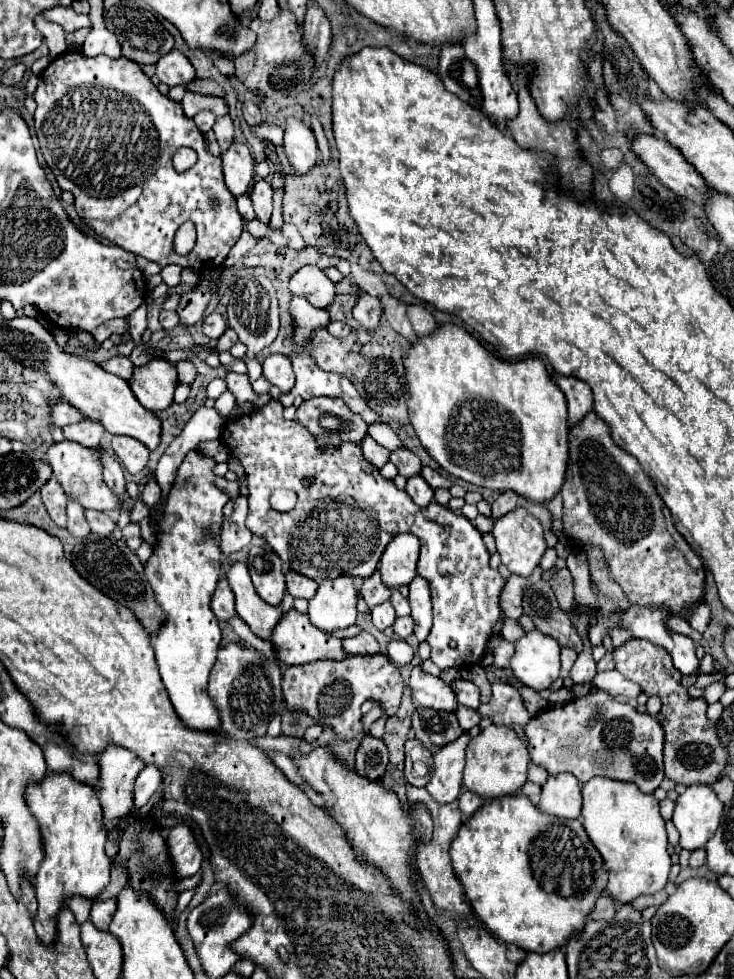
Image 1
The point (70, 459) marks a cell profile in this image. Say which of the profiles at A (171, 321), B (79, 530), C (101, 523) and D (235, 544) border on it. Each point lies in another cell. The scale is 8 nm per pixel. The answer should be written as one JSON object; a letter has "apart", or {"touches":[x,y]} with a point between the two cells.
{"A":"apart","B":{"touches":[78,504]},"C":{"touches":[98,510]},"D":"apart"}

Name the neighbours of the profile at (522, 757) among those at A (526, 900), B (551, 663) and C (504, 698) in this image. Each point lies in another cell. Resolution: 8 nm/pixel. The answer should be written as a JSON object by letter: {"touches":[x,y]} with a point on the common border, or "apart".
{"A":{"touches":[501,796]},"B":"apart","C":{"touches":[502,725]}}

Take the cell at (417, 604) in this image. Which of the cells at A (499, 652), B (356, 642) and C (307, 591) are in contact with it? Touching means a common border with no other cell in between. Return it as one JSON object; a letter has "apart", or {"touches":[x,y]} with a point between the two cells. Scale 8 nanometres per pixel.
{"A":"apart","B":"apart","C":"apart"}

